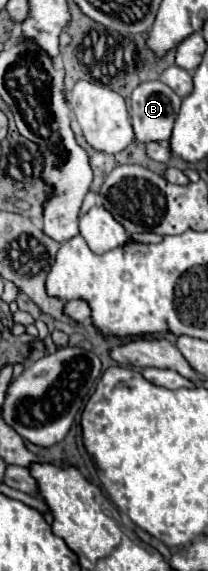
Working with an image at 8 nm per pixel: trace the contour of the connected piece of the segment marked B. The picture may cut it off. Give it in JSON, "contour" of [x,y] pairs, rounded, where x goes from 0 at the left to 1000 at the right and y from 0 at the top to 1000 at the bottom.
{"contour":[[[779,142],[663,149],[635,163],[635,222],[683,250],[798,247],[865,191],[865,170]]]}

